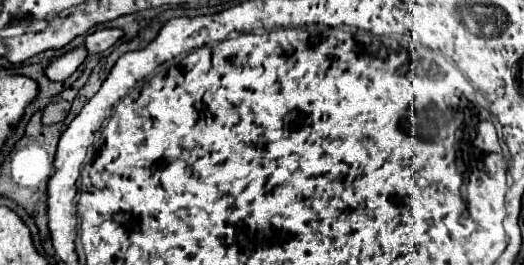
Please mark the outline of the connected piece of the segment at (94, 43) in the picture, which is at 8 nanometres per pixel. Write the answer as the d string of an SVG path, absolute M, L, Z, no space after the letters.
M109 27L97 29L85 37L85 49L87 49L87 53L101 53L101 51L109 49L113 43L117 43L121 39L121 35L123 35L123 31L119 31L119 29L109 29Z

